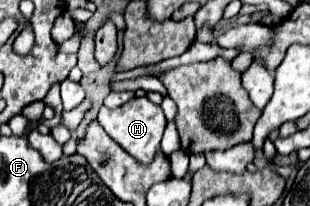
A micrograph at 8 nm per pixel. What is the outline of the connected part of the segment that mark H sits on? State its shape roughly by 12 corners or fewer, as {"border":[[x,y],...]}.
{"border":[[132,97],[102,107],[98,123],[142,165],[166,129],[160,105]]}

